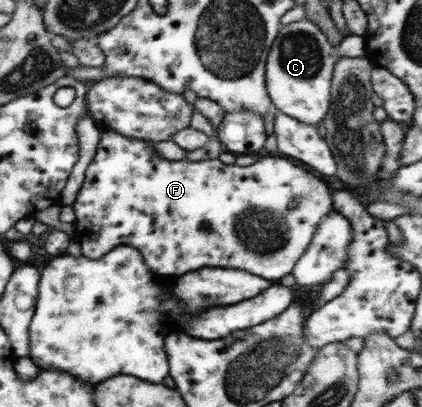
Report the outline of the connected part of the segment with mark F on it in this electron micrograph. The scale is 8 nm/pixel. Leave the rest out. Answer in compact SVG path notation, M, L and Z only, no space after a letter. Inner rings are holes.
M102 131L101 138L96 150L96 155L92 158L85 173L85 180L71 206L75 211L75 241L80 243L82 256L100 259L111 251L111 249L130 246L138 249L144 257L145 264L158 275L180 275L180 273L191 272L194 270L208 269L208 267L230 267L230 269L244 269L252 275L258 275L266 280L279 281L285 275L293 272L293 267L302 257L302 254L310 246L312 237L321 219L326 217L333 210L333 199L331 190L328 185L314 177L312 173L292 165L286 159L280 157L266 157L260 159L248 166L238 166L237 164L224 164L221 160L203 160L203 161L170 161L157 152L153 147L154 141L144 141L135 137L126 137L125 134L116 133L115 131ZM293 201L297 204L291 208L289 205Z

